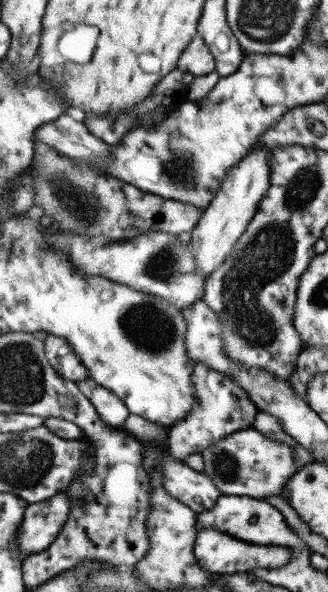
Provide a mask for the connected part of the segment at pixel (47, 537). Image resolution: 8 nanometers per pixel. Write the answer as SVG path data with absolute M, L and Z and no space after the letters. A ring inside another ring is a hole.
M66 490L50 497L48 500L39 503L30 503L26 506L22 524L20 524L20 528L18 528L19 536L16 536L18 549L22 551L22 554L20 554L22 560L28 555L41 553L54 542L55 537L60 534L64 522L68 520L68 512L70 512L70 497L68 497Z

